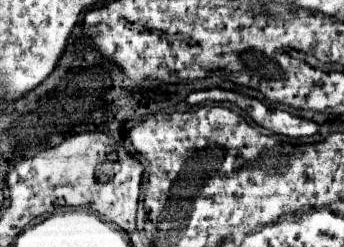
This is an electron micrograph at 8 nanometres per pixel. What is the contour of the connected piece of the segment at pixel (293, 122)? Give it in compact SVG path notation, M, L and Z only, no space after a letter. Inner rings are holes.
M228 93L228 101L234 101L240 109L244 109L254 123L260 127L278 133L278 135L288 135L288 137L310 137L318 133L318 125L314 121L306 121L302 117L296 117L288 111L282 109L268 109L264 103L258 99L238 95L238 93Z

